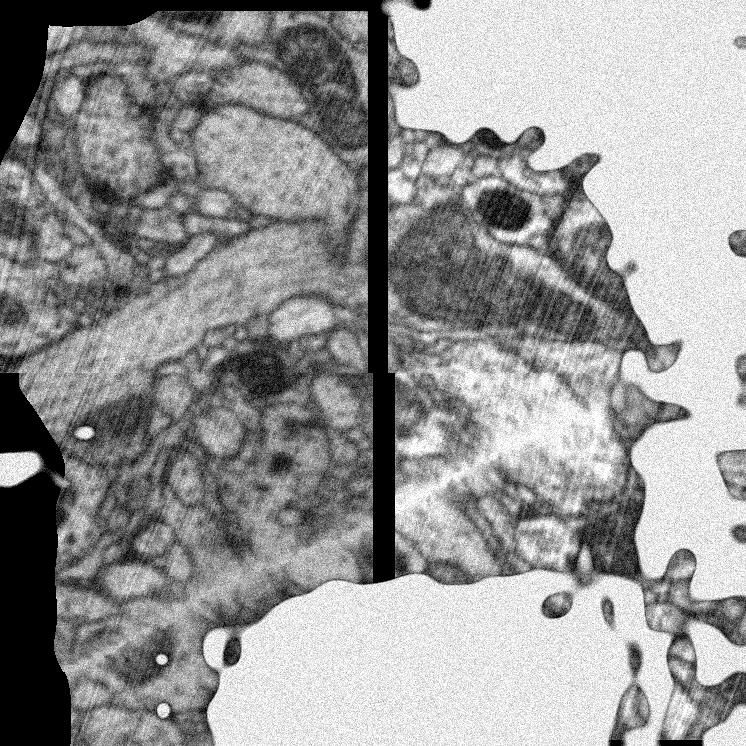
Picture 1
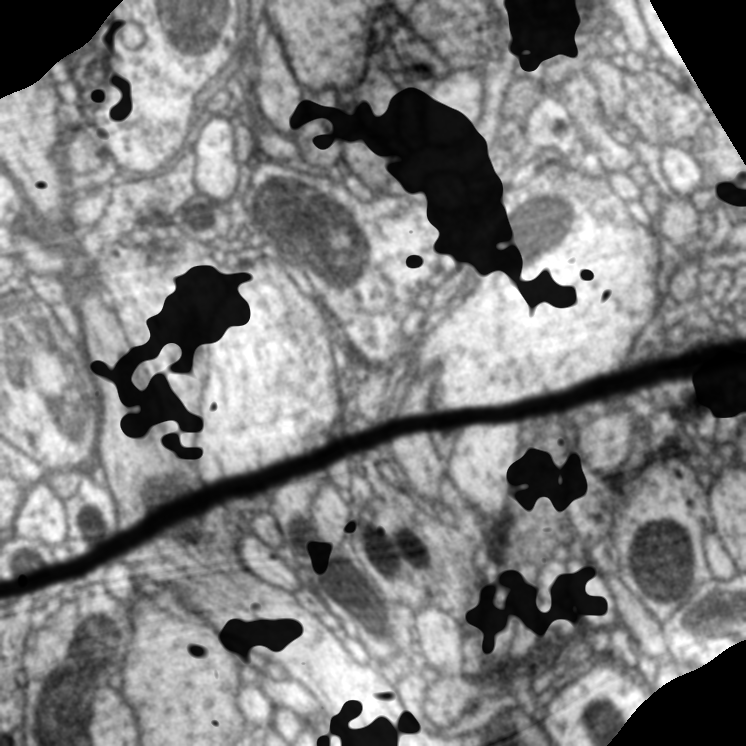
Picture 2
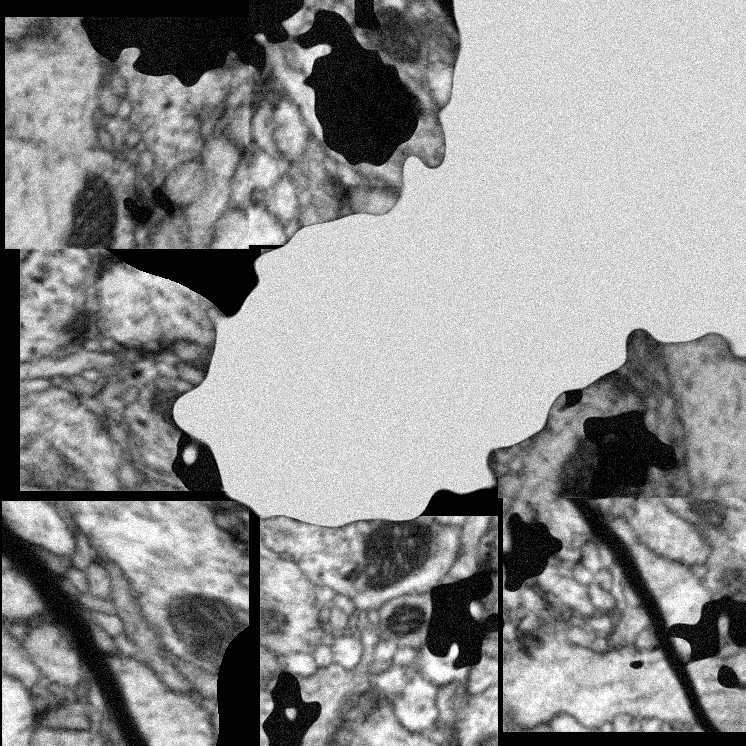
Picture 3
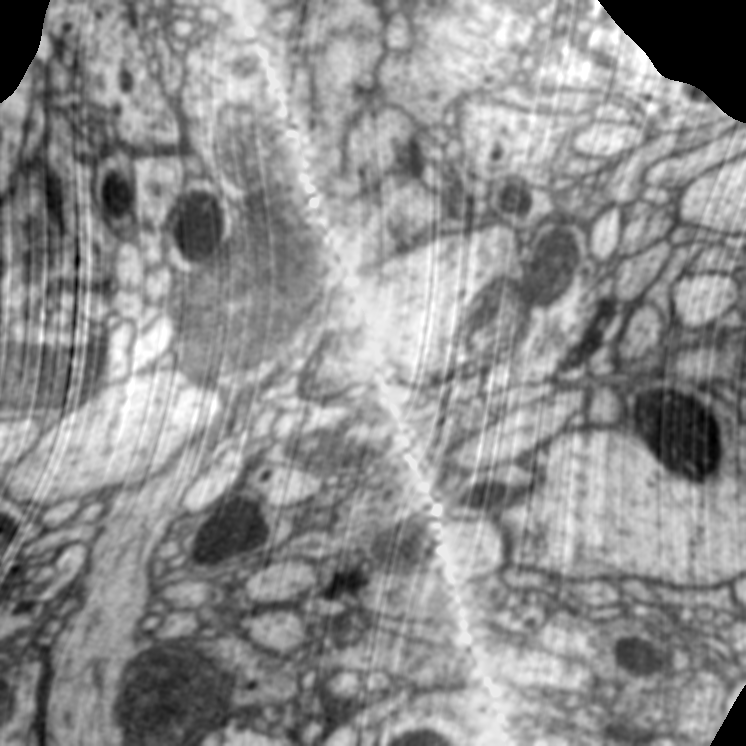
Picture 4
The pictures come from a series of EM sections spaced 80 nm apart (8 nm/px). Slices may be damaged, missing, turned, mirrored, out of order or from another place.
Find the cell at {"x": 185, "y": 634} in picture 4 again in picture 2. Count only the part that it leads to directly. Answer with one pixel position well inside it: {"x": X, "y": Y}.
{"x": 447, "y": 699}

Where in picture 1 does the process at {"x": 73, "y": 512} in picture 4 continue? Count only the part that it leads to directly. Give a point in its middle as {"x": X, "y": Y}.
{"x": 216, "y": 203}

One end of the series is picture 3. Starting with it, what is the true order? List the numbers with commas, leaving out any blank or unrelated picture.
3, 2, 1, 4

